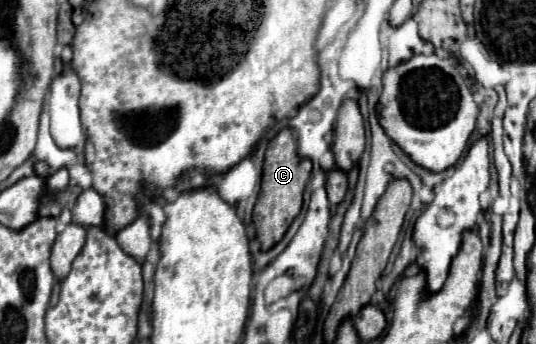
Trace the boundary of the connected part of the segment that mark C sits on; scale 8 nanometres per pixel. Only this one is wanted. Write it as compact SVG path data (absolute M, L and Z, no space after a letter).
M283 129L277 137L269 141L265 161L263 161L263 179L261 179L261 191L257 197L257 203L253 207L253 221L257 227L257 239L261 243L261 251L271 249L275 243L279 243L293 223L293 219L301 211L303 203L303 189L311 173L309 159L301 159L297 155L297 145L291 135L291 129Z

